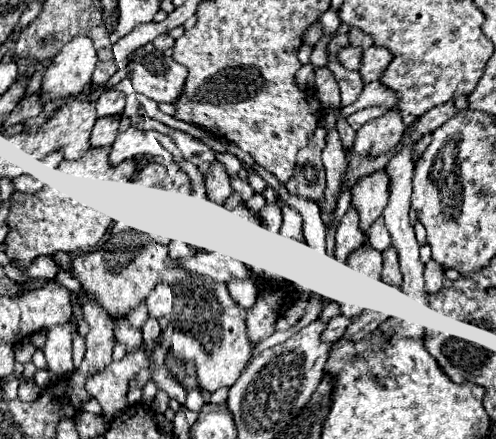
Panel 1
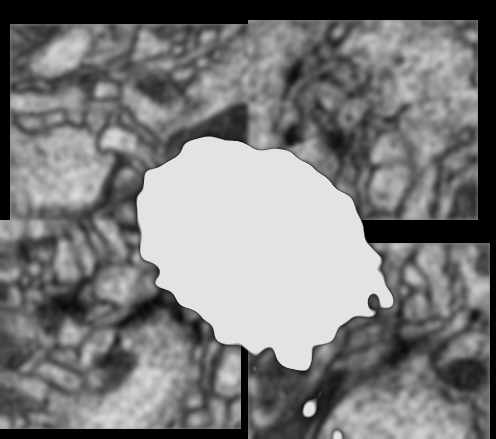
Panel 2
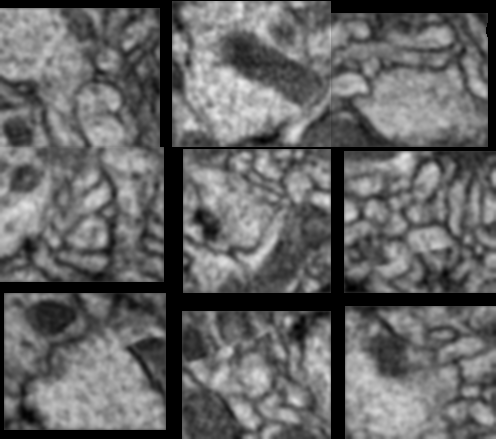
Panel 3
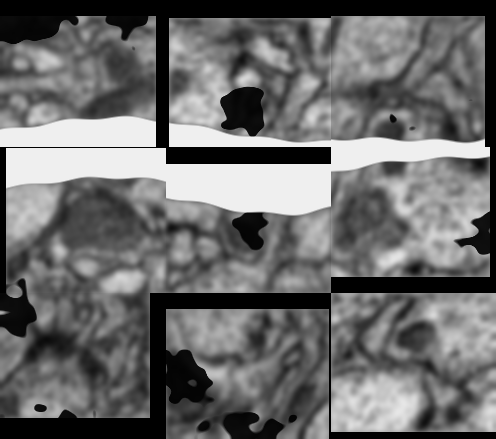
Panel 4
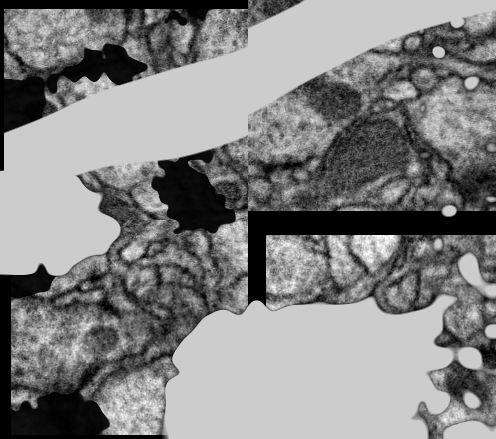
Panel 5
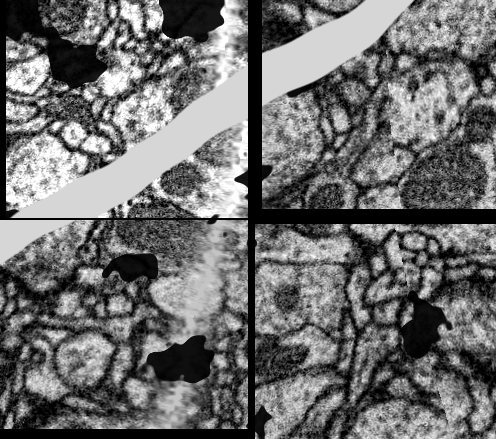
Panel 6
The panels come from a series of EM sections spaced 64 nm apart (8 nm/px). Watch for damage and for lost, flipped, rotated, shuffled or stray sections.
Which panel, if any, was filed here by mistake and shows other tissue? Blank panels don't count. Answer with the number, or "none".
none

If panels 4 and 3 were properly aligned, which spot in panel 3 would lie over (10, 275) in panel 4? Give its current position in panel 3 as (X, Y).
(456, 175)

